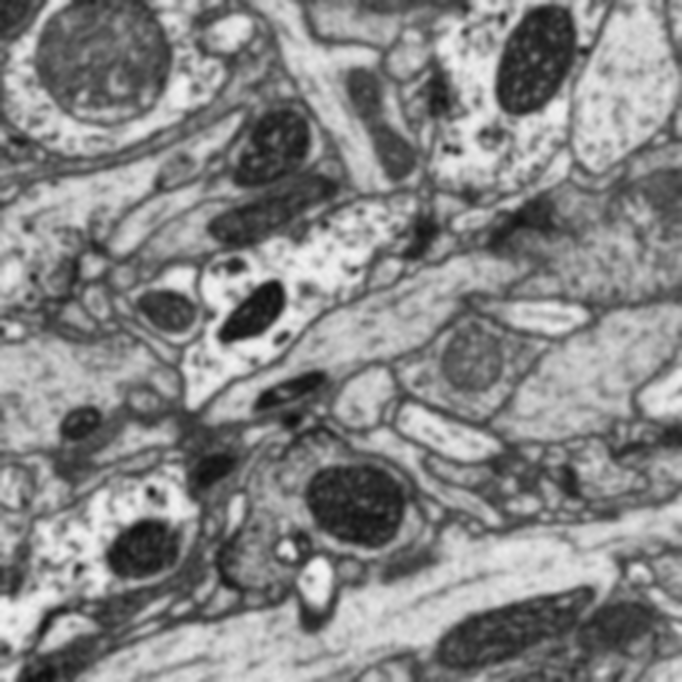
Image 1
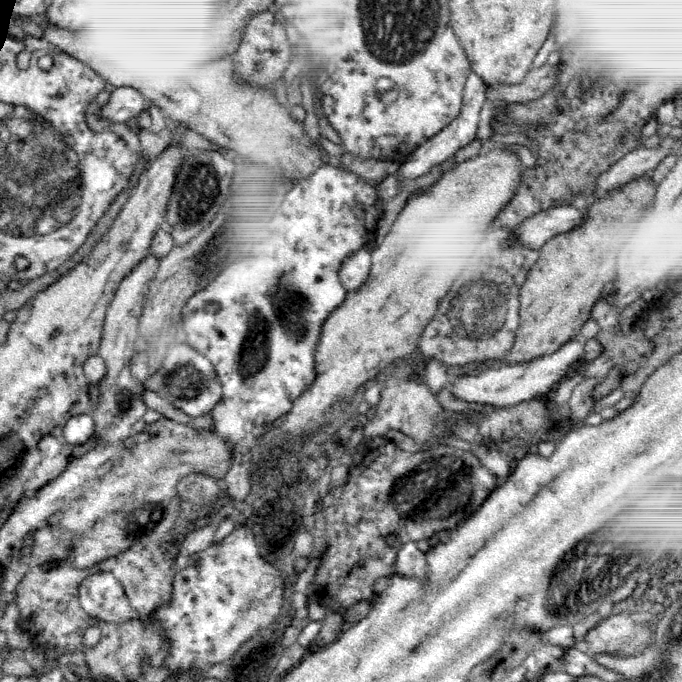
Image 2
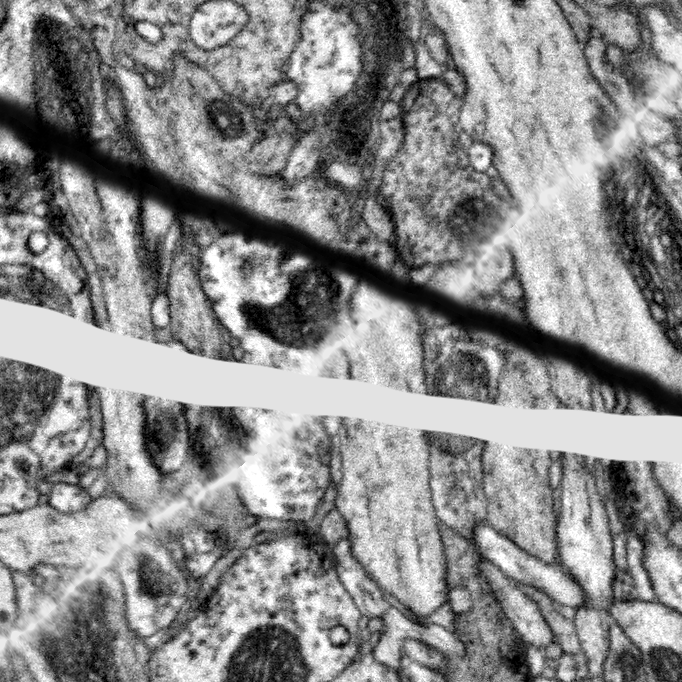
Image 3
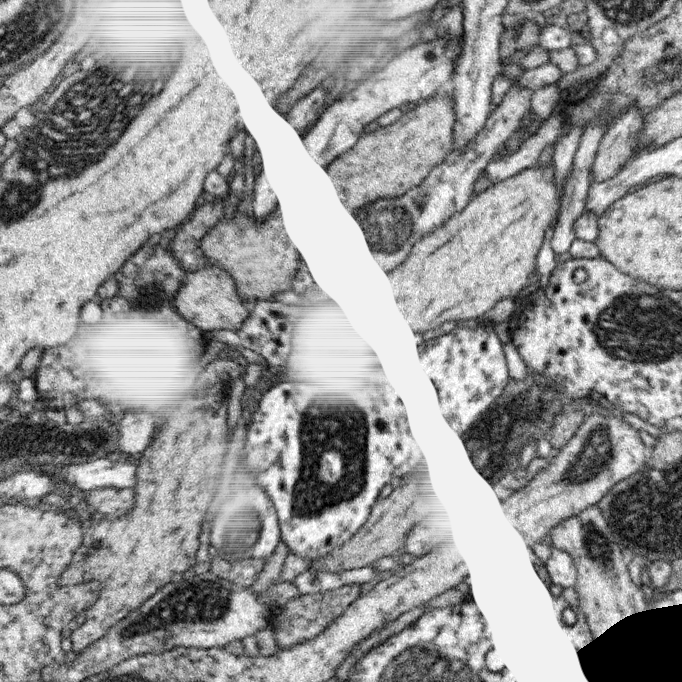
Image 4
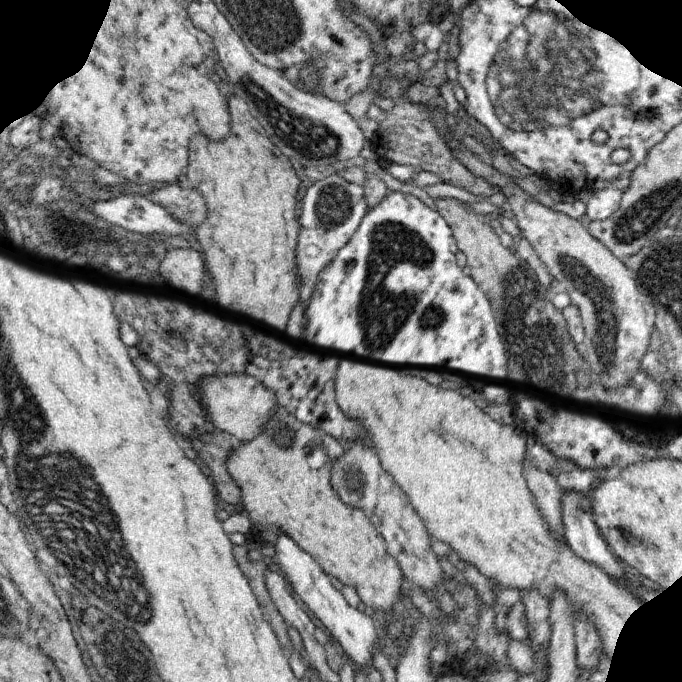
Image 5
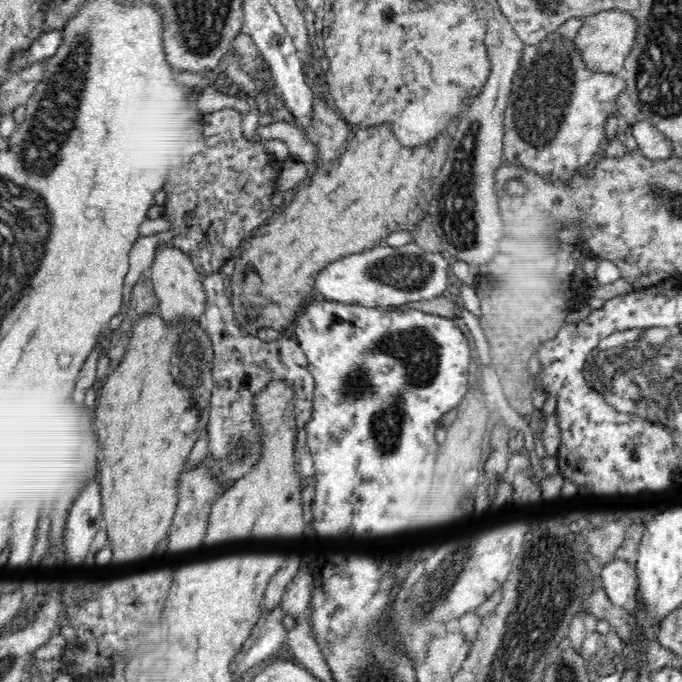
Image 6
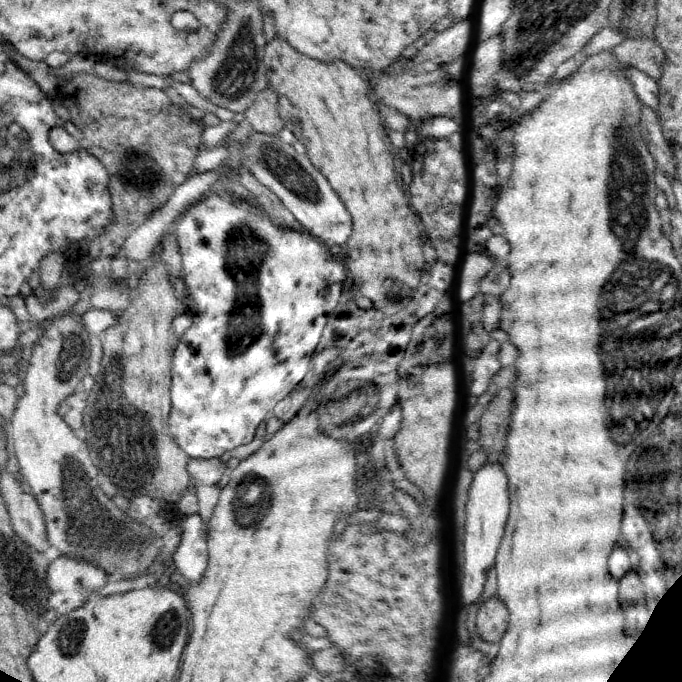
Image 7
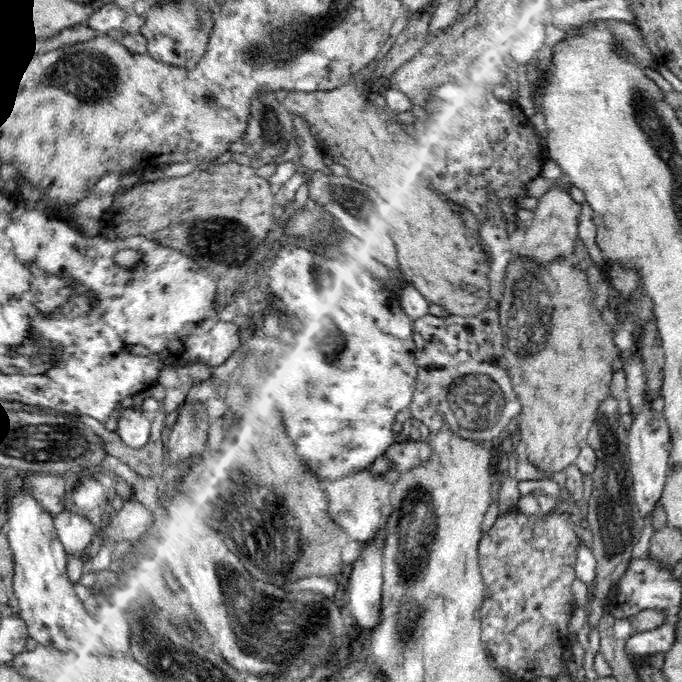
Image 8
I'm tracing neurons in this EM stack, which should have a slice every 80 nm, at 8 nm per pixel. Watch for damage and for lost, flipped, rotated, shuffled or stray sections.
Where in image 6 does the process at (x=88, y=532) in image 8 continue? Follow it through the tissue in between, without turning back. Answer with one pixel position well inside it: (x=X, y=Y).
(x=620, y=582)

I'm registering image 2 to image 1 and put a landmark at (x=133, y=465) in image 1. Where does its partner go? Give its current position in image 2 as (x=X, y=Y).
(x=203, y=539)

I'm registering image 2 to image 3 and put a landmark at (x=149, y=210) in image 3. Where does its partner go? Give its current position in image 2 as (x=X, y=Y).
(x=111, y=328)

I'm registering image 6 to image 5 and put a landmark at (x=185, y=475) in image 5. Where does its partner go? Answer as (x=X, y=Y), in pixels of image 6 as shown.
(x=102, y=309)

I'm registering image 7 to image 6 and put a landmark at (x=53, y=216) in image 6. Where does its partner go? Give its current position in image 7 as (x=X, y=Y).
(x=607, y=283)

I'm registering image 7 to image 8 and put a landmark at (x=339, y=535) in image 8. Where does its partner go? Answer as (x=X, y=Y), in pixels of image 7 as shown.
(x=182, y=489)

